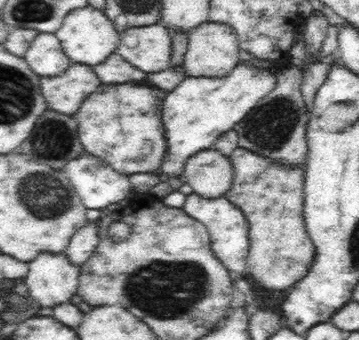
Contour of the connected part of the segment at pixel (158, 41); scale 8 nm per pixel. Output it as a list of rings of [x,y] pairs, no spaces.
[[[160,22],[127,28],[119,37],[116,52],[130,66],[148,74],[170,67],[173,36]]]

